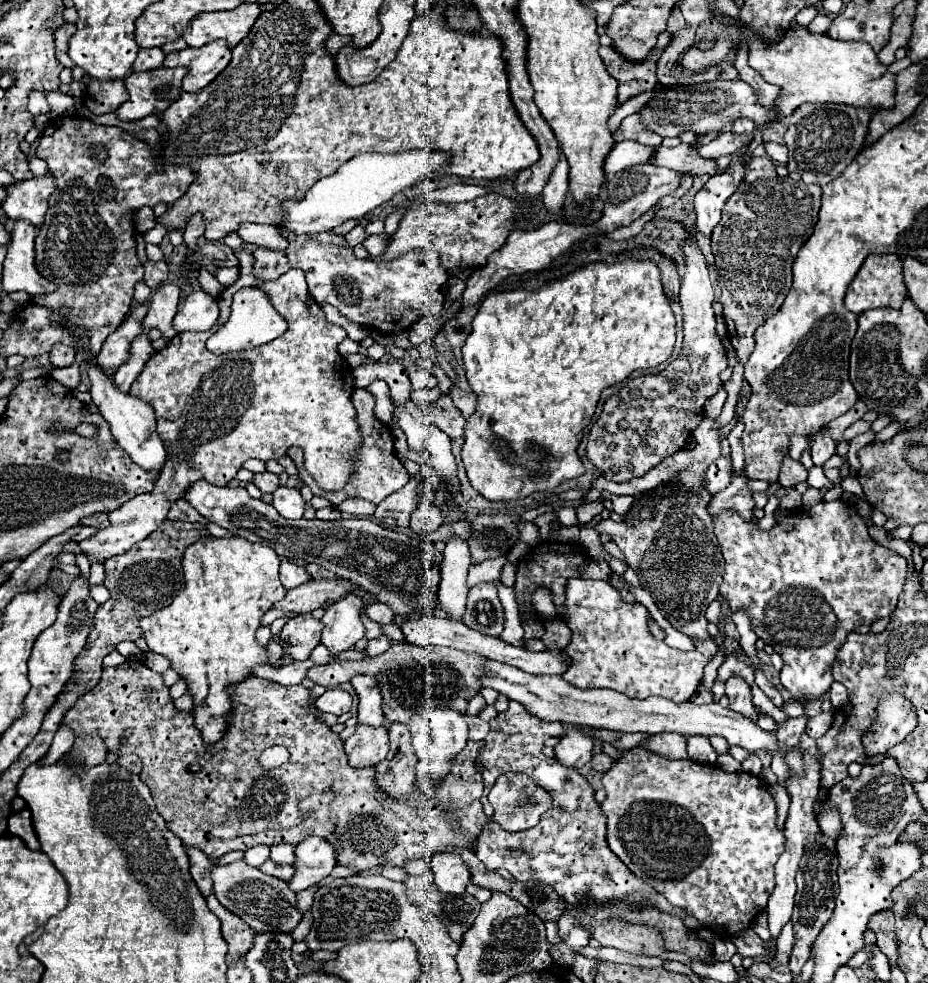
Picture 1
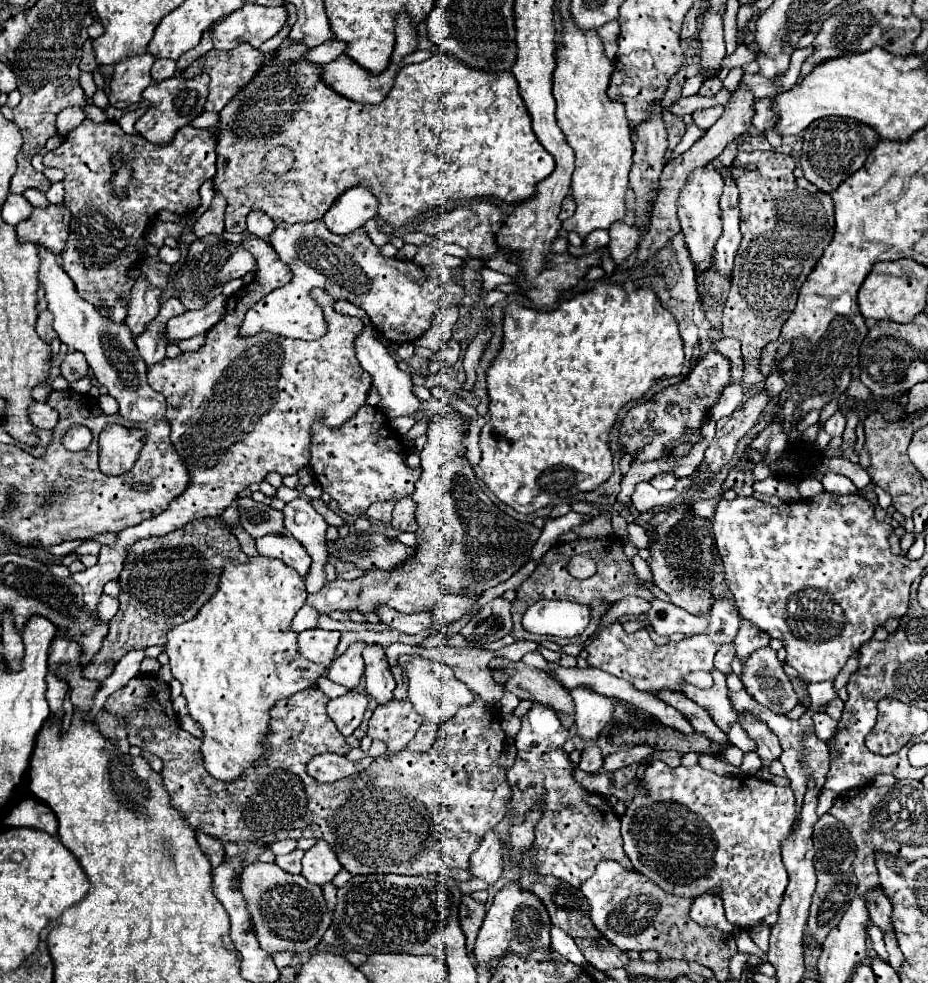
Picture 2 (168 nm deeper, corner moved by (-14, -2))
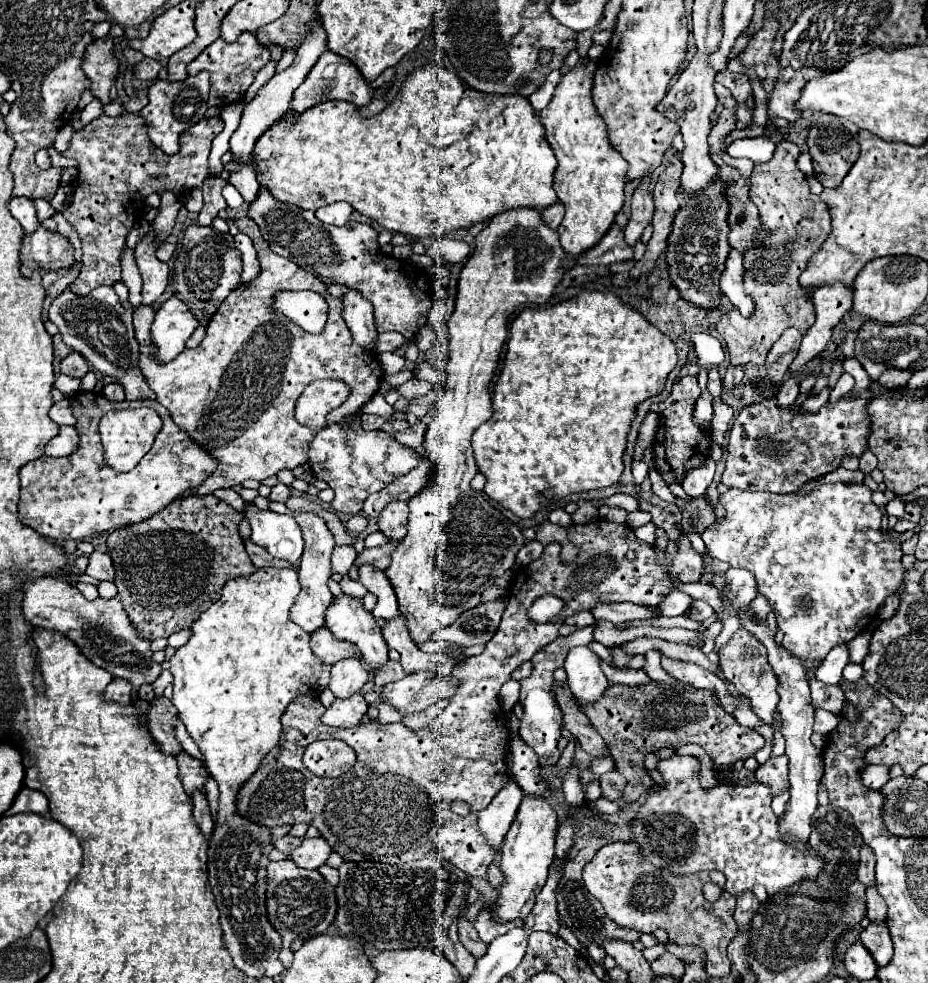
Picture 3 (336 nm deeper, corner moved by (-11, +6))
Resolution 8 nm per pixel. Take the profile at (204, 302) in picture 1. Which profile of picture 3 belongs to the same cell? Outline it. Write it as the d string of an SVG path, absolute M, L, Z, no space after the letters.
M178 297L164 301L152 323L152 343L158 345L156 357L160 361L172 361L196 327L198 319Z

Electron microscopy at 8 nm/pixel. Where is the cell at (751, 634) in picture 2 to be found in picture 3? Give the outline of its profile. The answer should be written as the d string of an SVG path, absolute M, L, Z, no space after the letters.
M756 597L752 603L750 603L750 611L754 613L754 617L756 617L756 621L758 623L764 623L766 621L766 617L768 617L768 613L772 611L770 609L770 605L768 605L768 601L764 601L764 597Z

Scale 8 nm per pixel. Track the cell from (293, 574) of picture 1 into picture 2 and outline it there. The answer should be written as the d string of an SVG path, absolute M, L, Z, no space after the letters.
M265 535L257 539L257 551L265 557L281 559L285 565L293 567L301 577L307 575L311 565L311 557L307 555L305 547L291 535Z

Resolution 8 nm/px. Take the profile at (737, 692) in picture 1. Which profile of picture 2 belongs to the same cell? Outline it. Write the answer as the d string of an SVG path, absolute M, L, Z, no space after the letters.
M747 713L739 717L739 723L745 727L745 731L751 735L751 739L755 739L757 745L759 745L757 755L759 755L761 761L763 761L761 771L759 771L759 777L761 777L763 781L771 781L769 765L771 765L773 761L777 761L779 755L781 755L779 739L777 739L761 721L755 721L755 717L747 717Z

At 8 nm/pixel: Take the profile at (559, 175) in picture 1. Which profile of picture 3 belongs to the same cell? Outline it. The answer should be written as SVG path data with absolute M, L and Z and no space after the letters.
M556 201L554 205L550 205L548 209L542 211L542 217L544 217L544 223L550 225L550 227L558 227L562 217L564 217L564 205L560 205L560 201Z

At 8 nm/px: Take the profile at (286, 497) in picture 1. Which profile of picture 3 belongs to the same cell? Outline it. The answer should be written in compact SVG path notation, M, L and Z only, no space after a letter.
M270 503L270 509L276 511L276 513L286 513L290 517L296 519L296 523L300 525L302 529L302 535L304 535L304 553L302 553L302 559L300 559L300 585L302 585L302 593L298 595L296 603L292 605L290 609L290 619L294 623L298 623L306 633L312 633L316 631L318 627L324 625L324 613L328 609L328 603L334 601L332 593L328 591L328 579L332 575L332 569L330 569L330 553L332 553L332 547L334 547L334 537L326 525L326 521L322 517L318 517L316 513L304 513L304 511L290 511L284 503Z

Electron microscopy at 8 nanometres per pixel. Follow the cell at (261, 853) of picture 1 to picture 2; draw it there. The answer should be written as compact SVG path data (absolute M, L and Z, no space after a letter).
M283 839L283 841L273 843L269 849L279 857L279 855L285 855L285 853L291 853L295 847L297 847L297 841L295 839Z

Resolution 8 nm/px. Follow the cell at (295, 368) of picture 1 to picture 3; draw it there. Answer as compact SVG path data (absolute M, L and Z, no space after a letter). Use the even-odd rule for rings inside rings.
M248 217L236 219L236 225L242 233L246 233L252 239L252 243L258 251L258 261L262 267L260 275L254 281L242 283L240 287L236 287L222 301L220 309L214 313L214 317L208 323L208 333L206 333L204 341L198 347L184 349L174 361L168 361L168 363L156 361L154 355L142 355L140 363L138 363L144 377L148 379L150 389L156 393L156 401L170 411L174 423L196 445L200 445L206 453L210 453L218 461L216 471L206 481L202 481L198 487L186 491L184 493L186 497L212 495L216 489L240 485L244 479L264 481L266 477L272 477L282 469L294 469L294 467L306 463L308 461L308 445L314 439L314 429L304 427L294 419L294 405L296 405L296 399L302 395L304 387L316 379L340 379L348 387L352 387L350 397L336 409L338 421L342 421L344 417L360 411L360 407L378 391L380 379L384 375L378 357L374 357L370 351L364 351L362 347L358 347L352 341L352 335L342 317L342 311L344 311L342 299L332 297L328 293L328 287L318 277L314 277L310 271L304 271L296 263L276 255L264 241L258 225L252 219L248 219ZM282 289L292 289L292 291L310 289L310 291L320 293L328 301L328 305L330 305L328 321L326 321L326 327L322 333L310 335L310 333L302 331L298 325L292 325L286 317L276 315L270 309L272 295Z

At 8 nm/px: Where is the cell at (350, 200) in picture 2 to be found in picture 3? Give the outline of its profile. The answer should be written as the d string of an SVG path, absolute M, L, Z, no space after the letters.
M334 203L334 205L328 205L328 207L322 207L316 211L316 217L322 221L322 223L328 223L328 225L346 225L350 221L350 215L354 213L352 205L348 203Z

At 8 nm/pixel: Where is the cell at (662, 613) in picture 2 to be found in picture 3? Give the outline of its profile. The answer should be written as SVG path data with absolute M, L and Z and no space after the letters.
M612 603L612 605L598 605L592 615L596 619L606 619L612 621L614 625L626 623L626 621L636 621L636 619L654 619L660 617L656 613L656 607L644 609L644 605L624 605L624 603Z

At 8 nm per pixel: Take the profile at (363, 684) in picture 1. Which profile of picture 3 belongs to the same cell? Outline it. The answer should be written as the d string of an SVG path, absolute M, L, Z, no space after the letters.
M342 595L326 609L326 627L334 637L350 641L362 653L364 663L378 671L388 661L388 647L372 613L362 607L362 599Z

